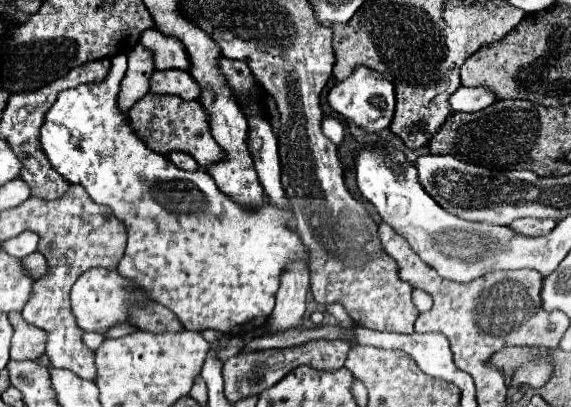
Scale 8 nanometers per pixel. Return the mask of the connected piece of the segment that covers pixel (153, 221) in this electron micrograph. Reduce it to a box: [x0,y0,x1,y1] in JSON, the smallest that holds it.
[41,55,309,333]

